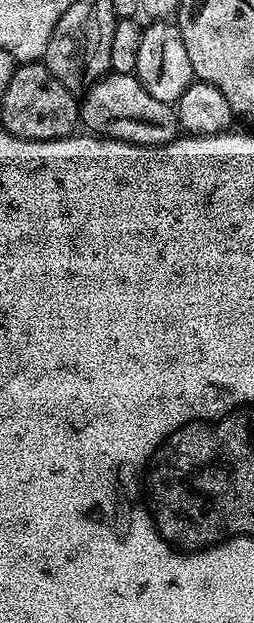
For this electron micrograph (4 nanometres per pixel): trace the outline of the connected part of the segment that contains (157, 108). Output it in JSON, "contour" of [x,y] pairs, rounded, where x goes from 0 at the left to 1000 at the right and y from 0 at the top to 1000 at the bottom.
{"contour":[[[457,114],[406,120],[362,140],[323,148],[311,196],[354,215],[575,236],[673,230],[713,217],[705,181],[677,167],[618,162],[618,156],[602,156],[602,149],[587,149],[587,143],[555,136],[543,120],[496,120]]]}

